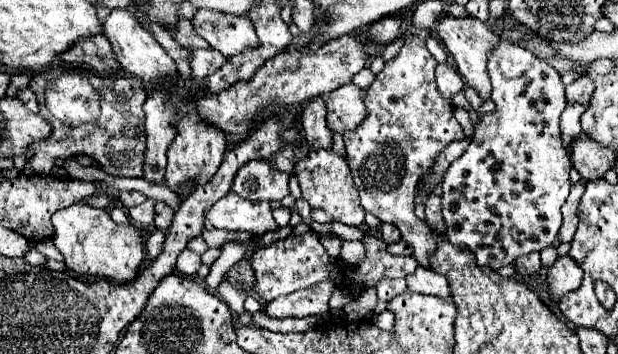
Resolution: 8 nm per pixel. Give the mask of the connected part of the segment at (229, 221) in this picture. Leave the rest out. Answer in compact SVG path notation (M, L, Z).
M228 192L224 198L214 202L204 216L214 228L232 232L246 230L252 234L264 234L278 228L268 202L250 202L234 192Z

